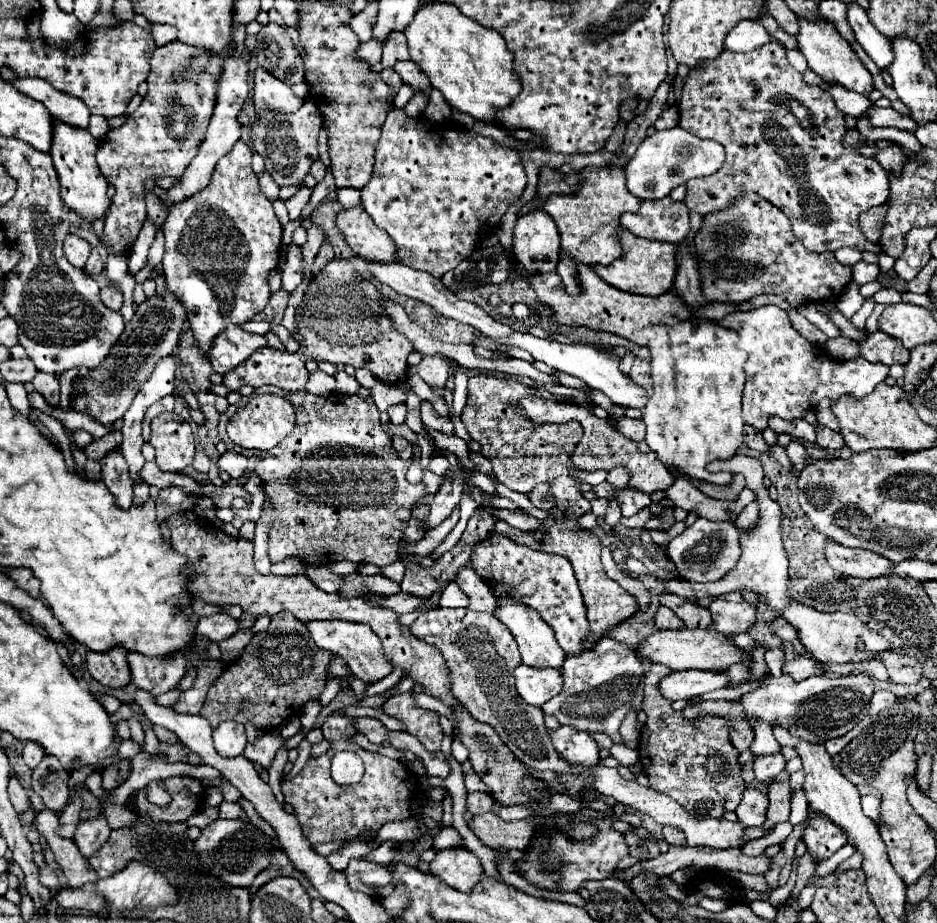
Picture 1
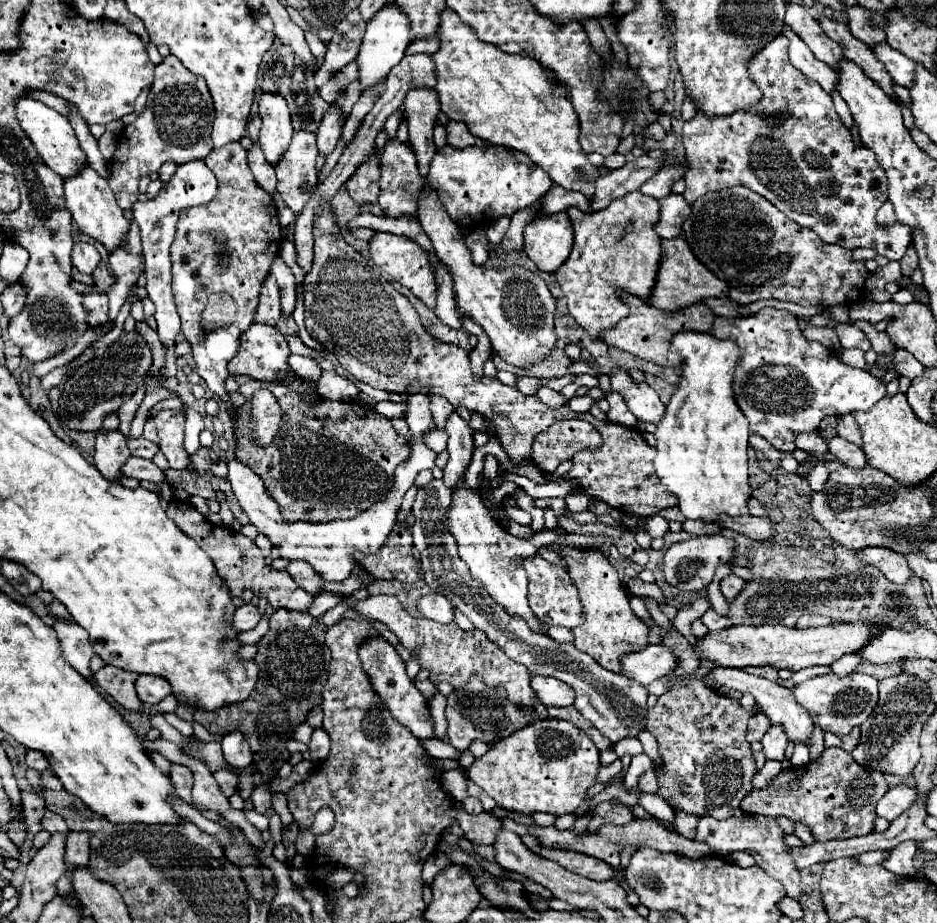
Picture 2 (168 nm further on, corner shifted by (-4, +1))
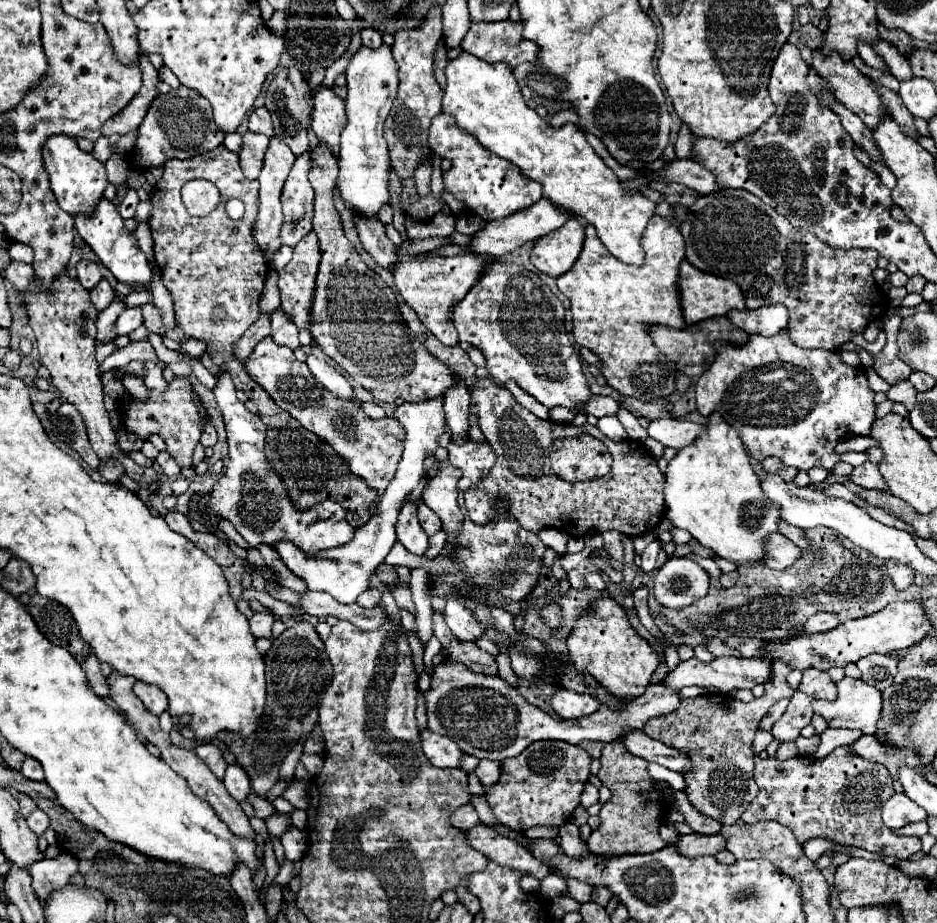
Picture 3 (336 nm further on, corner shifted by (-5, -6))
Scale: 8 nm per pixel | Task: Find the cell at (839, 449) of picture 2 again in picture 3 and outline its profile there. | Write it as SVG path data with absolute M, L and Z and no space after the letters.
M864 462L860 466L854 466L850 480L862 488L876 488L876 490L886 490L884 478L878 472L878 464L872 462Z

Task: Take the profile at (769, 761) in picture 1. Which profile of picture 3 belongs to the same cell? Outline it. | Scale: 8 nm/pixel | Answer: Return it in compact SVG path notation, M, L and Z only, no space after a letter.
M796 690L794 696L790 698L788 710L782 714L782 718L774 724L772 728L772 736L780 742L796 742L796 738L800 736L800 730L804 726L810 724L814 712L810 708L810 702L814 698L806 696L804 692Z

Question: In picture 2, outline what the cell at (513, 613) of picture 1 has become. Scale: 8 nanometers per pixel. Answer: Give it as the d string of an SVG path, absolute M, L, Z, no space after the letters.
M465 479L457 483L457 487L453 489L447 519L449 519L449 531L459 547L459 557L469 565L471 575L483 583L487 593L497 603L501 603L507 609L507 613L525 619L529 627L533 627L533 631L541 633L543 631L541 621L533 615L527 601L527 573L519 563L523 557L535 555L537 547L529 539L513 537L503 527L499 527L499 523L493 521L493 517L485 509L485 503L481 501L479 493L473 491L465 483Z

